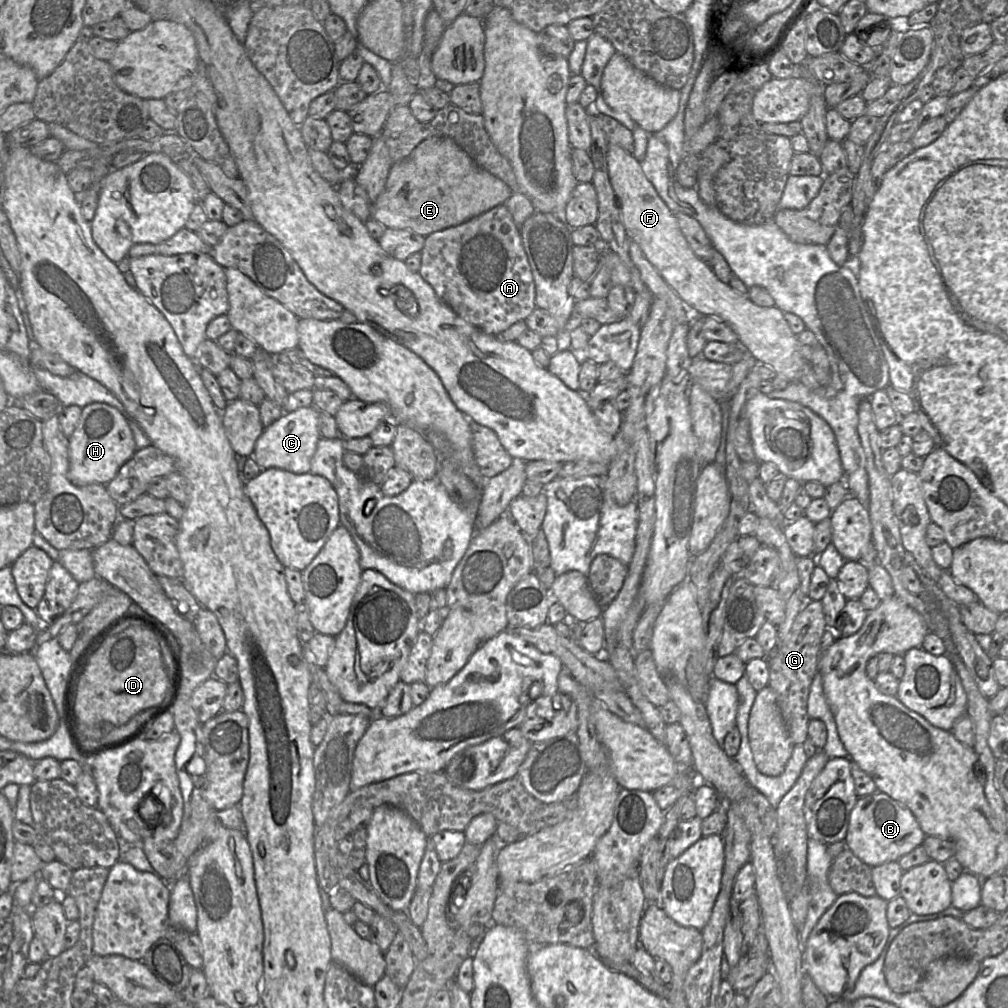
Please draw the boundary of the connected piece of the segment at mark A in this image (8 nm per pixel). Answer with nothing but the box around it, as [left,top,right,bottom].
[420,204,536,336]

